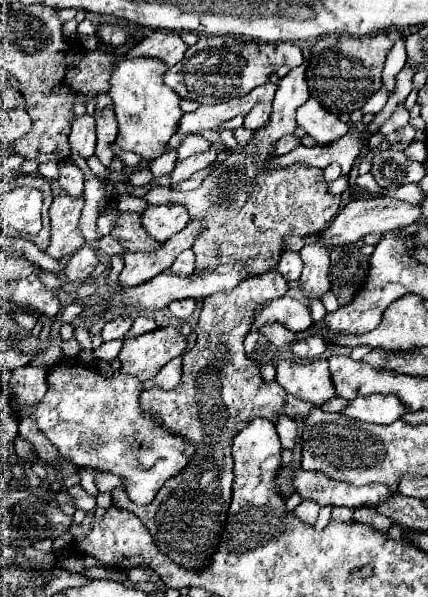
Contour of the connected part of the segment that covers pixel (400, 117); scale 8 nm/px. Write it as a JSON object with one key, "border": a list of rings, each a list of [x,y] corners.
{"border":[[[402,105],[402,107],[398,107],[398,111],[394,113],[394,117],[390,117],[388,123],[384,123],[384,125],[380,127],[380,133],[388,135],[388,133],[392,133],[392,131],[396,131],[396,129],[406,127],[408,123],[410,123],[410,113],[408,113],[406,107]]]}

